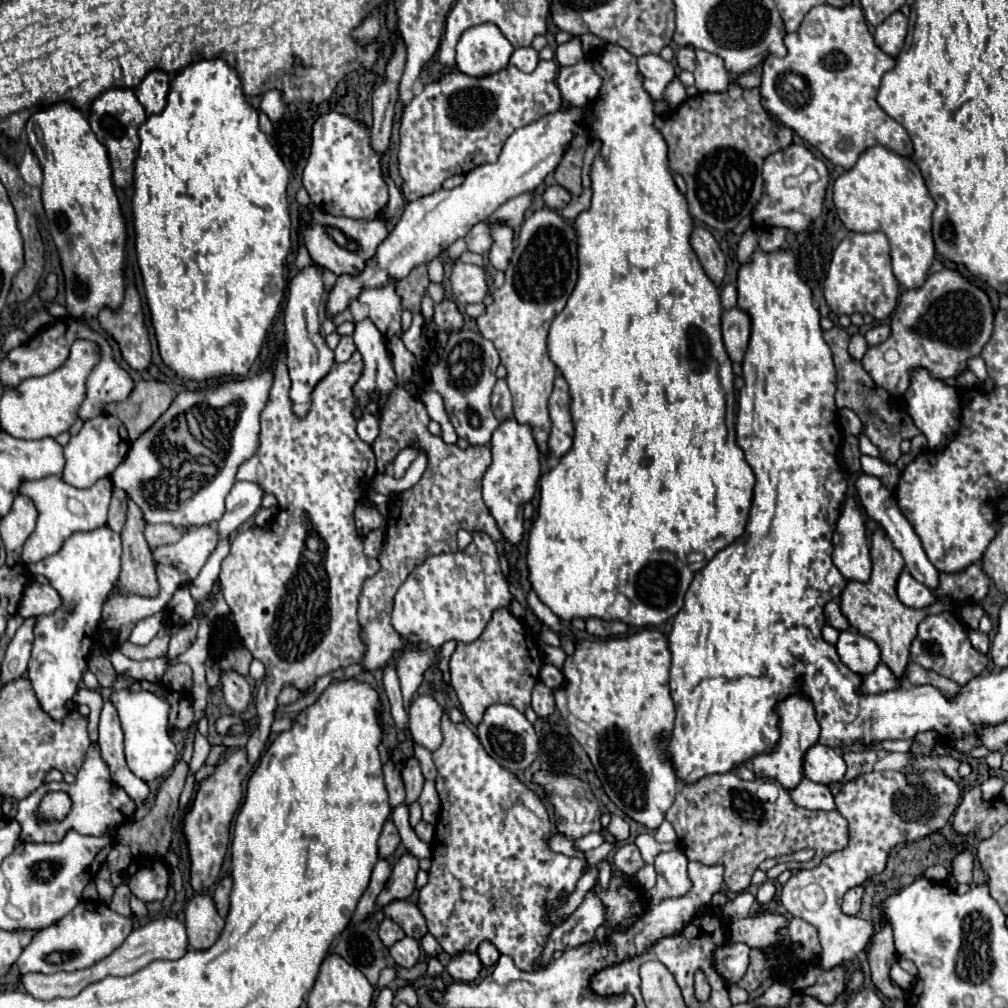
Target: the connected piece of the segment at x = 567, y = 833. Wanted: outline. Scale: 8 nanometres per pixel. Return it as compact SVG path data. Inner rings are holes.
M537 772L533 776L533 780L537 784L545 786L547 798L555 806L555 828L557 828L559 834L563 834L565 838L579 840L579 838L587 836L589 832L601 828L599 802L595 800L589 784L585 784L585 782L581 782L573 776L549 776L549 772Z

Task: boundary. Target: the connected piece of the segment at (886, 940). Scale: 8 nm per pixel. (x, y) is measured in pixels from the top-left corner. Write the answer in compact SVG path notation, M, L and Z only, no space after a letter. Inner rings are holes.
M883 922L883 932L873 936L873 944L869 948L869 964L871 964L873 984L881 990L883 996L891 1000L905 996L905 992L889 980L889 966L895 960L897 960L897 952L893 946L893 934L889 932L889 926Z

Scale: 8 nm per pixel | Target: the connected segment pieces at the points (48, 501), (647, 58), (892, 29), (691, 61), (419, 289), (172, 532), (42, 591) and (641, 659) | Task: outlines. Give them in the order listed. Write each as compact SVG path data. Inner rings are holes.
M47 476L41 480L25 480L19 488L19 492L35 502L35 508L39 512L37 526L33 534L27 538L21 550L21 558L25 564L39 562L51 554L55 554L61 544L79 530L93 530L99 526L105 526L107 520L107 506L111 500L113 484L109 478L97 480L91 488L75 488L69 486L61 476Z
M645 54L637 58L637 68L639 74L643 76L643 88L653 100L659 100L663 96L665 86L673 80L675 68L671 62L663 60L661 56L655 54Z
M895 12L875 28L875 44L885 54L895 58L905 44L905 34L907 34L907 18L903 16L903 12Z
M691 46L679 48L675 58L677 58L677 64L679 64L681 70L689 70L689 72L695 70L695 50Z
M417 266L409 272L409 276L401 278L397 282L397 294L403 300L403 308L417 312L419 304L421 304L421 294L427 288L429 278L427 278L427 266Z
M155 524L155 526L147 526L145 528L145 538L149 542L151 548L157 548L161 544L173 544L177 542L189 528L183 526L171 526L171 524Z
M31 578L23 590L23 598L19 604L19 616L31 618L31 616L39 616L39 614L49 614L49 612L55 612L55 608L59 604L61 604L61 600L49 584L43 586L35 578Z
M643 630L627 638L609 638L607 642L581 640L575 654L569 656L563 666L567 686L555 690L557 710L565 718L571 736L589 754L605 794L617 808L647 830L657 830L661 826L681 786L667 758L667 742L655 740L659 732L669 734L675 722L675 706L669 694L669 668L671 652L667 638L657 630Z

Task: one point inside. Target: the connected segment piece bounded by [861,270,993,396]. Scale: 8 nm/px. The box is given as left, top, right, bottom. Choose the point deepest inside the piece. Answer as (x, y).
(940, 326)

